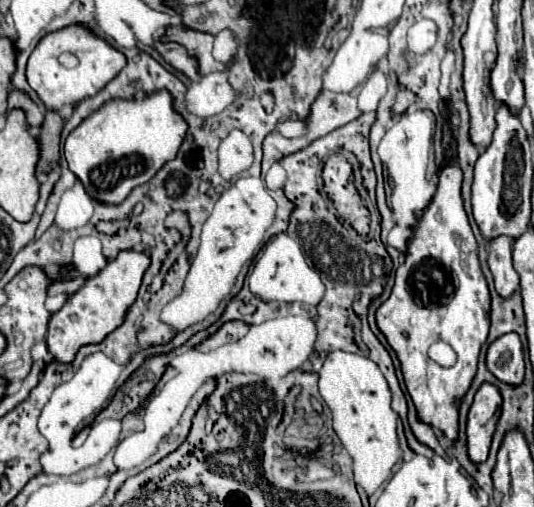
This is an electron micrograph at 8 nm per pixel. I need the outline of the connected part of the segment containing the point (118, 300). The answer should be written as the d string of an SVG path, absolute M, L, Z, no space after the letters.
M122 251L116 259L108 261L108 265L96 273L96 277L86 279L86 283L66 299L64 307L50 317L46 345L48 351L60 363L72 363L76 351L86 343L100 343L108 333L112 333L118 325L122 325L128 307L134 303L138 295L138 287L142 283L142 275L150 265L150 257L146 253Z

